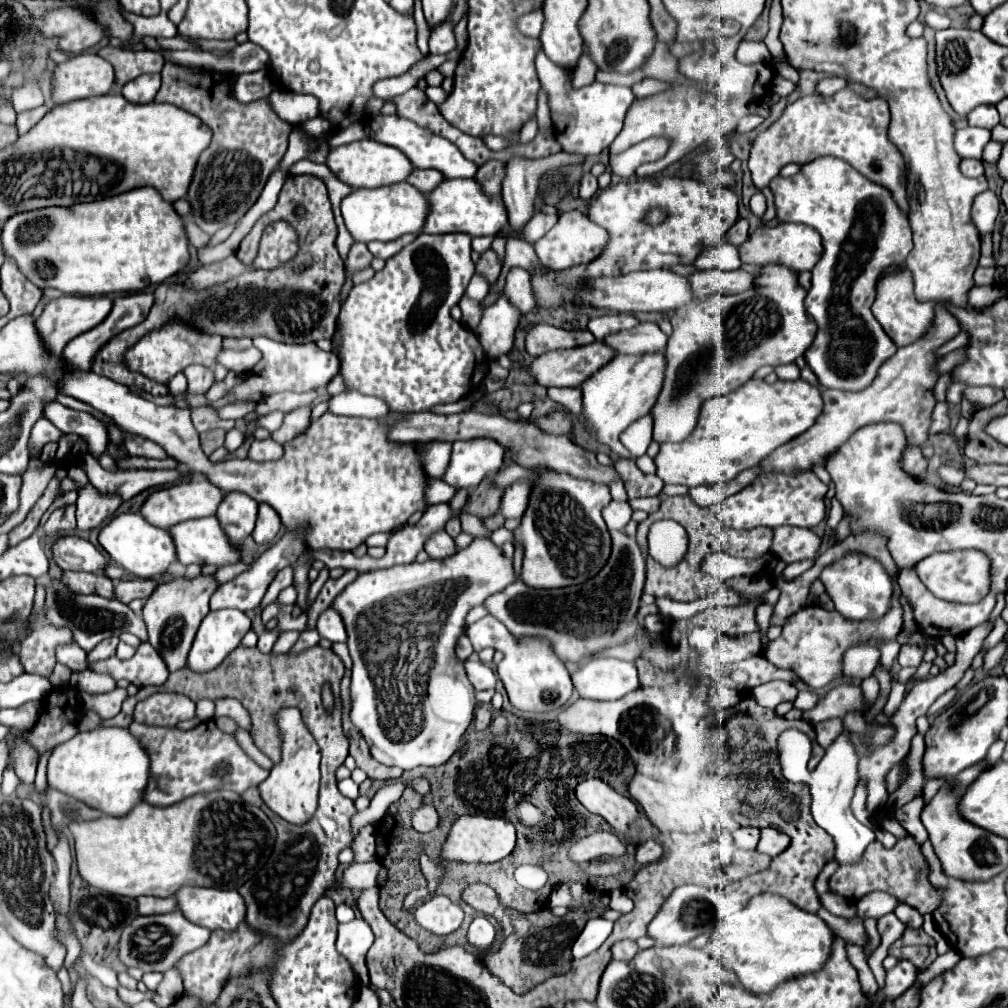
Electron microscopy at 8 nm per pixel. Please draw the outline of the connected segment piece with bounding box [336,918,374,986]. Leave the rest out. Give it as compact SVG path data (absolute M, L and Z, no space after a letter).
M354 918L352 922L346 922L346 924L338 926L336 948L352 964L352 968L354 968L362 986L370 984L364 958L366 958L368 948L372 946L372 940L374 940L372 928L364 918Z

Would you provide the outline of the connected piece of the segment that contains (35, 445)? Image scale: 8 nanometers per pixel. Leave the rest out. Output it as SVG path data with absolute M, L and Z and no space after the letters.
M40 418L34 426L32 426L32 432L30 432L30 440L28 440L28 450L32 454L40 454L44 444L48 442L58 442L58 438L62 436L62 432L48 420L48 418Z

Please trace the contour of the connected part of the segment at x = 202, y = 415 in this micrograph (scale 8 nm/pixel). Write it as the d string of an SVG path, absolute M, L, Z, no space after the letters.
M194 408L192 410L192 422L194 422L194 428L198 432L206 432L206 430L216 430L216 428L222 428L222 430L232 430L236 426L234 420L220 420L216 416L216 410L214 408Z

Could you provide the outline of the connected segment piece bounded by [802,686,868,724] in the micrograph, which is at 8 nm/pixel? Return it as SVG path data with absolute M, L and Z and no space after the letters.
M840 686L840 688L830 690L826 698L818 700L818 706L812 710L806 710L802 718L816 724L818 720L828 720L834 716L842 718L848 710L860 710L860 712L868 710L868 704L864 704L860 688Z

